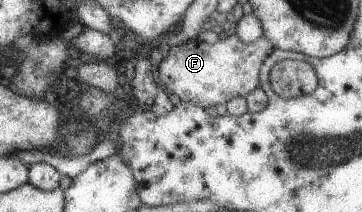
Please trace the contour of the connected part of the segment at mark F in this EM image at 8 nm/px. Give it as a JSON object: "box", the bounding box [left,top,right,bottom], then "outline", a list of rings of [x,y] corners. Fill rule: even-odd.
{"box":[157,32,272,108],"outline":[[[233,32],[210,45],[191,38],[165,49],[165,55],[159,59],[157,73],[159,81],[181,102],[207,108],[226,103],[231,97],[245,98],[247,93],[258,87],[259,67],[272,50],[269,41],[262,36],[247,44],[241,43]]]}

